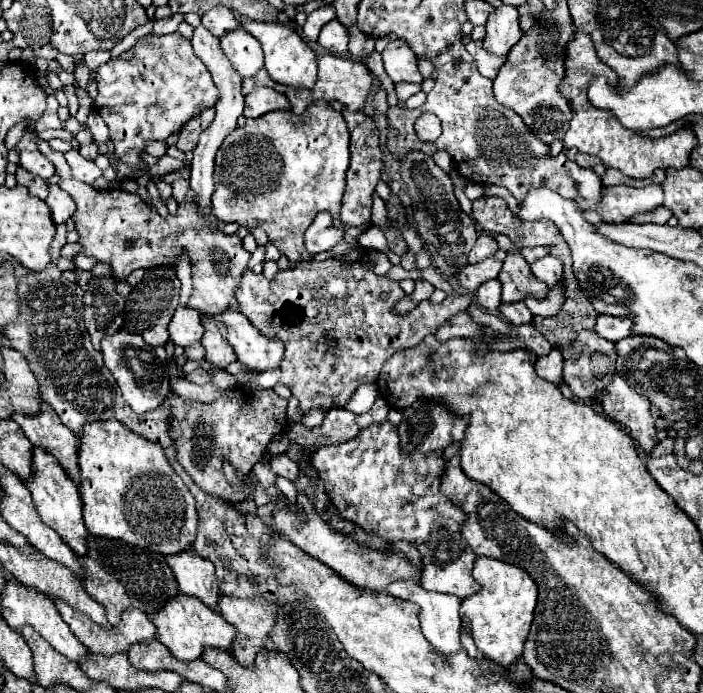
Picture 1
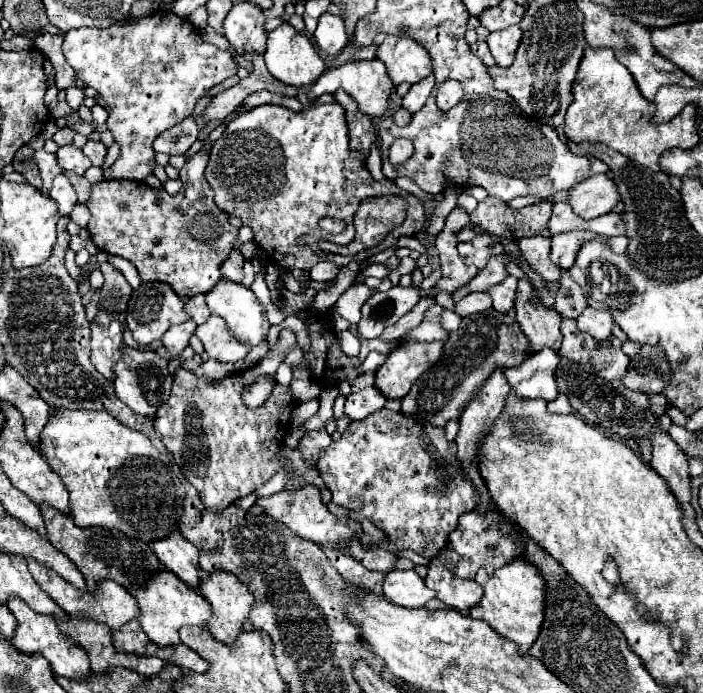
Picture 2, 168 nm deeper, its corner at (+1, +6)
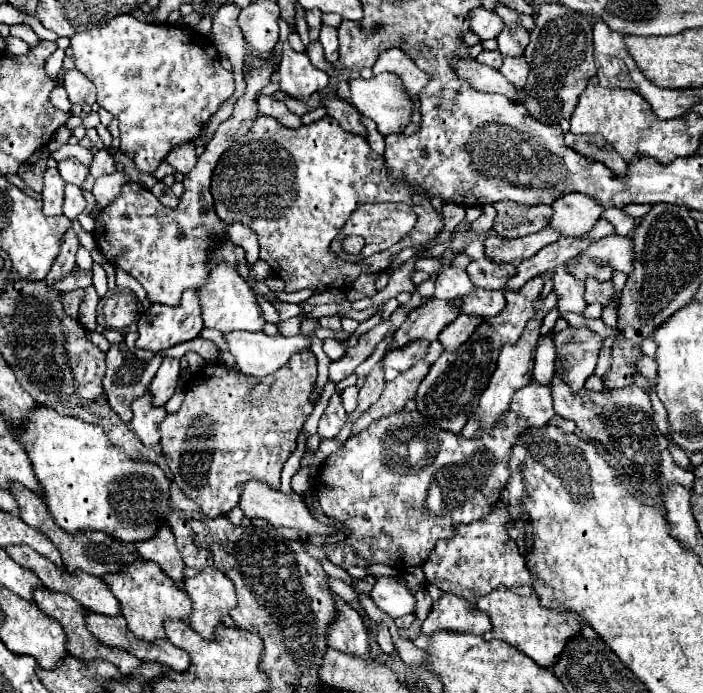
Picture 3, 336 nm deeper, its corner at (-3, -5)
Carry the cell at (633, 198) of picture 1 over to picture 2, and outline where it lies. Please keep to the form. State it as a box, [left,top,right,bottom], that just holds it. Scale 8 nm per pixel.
[568,174,618,220]

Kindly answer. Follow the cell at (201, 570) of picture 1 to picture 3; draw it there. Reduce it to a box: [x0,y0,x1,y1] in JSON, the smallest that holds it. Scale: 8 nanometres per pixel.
[136,527,186,585]

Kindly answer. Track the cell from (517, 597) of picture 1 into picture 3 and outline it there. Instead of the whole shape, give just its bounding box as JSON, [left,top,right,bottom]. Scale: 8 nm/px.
[476,587,580,667]

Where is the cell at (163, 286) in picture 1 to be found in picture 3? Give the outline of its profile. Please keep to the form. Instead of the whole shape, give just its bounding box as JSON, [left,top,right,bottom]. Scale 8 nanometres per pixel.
[136,291,204,353]

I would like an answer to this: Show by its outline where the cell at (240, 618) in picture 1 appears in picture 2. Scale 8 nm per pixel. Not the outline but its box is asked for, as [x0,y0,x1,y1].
[200,572,254,644]

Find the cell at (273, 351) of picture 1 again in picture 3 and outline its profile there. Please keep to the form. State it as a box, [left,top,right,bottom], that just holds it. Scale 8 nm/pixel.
[198,263,266,331]

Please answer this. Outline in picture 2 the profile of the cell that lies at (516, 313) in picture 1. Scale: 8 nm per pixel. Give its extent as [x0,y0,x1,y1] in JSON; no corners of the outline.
[486,276,518,312]

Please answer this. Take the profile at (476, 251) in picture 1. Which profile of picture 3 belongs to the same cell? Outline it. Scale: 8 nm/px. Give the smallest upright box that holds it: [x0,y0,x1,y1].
[466,257,516,289]

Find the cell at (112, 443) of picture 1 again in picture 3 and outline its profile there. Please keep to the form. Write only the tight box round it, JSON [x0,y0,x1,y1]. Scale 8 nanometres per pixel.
[16,405,170,543]

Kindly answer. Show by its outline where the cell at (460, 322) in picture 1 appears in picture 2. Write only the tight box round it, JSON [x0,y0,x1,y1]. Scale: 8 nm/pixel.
[402,304,448,342]

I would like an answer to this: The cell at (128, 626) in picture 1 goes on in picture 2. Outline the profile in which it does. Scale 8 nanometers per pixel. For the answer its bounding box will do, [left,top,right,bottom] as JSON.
[26,560,138,630]

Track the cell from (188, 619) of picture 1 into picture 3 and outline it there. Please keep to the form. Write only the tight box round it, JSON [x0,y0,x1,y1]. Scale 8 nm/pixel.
[104,561,192,643]

